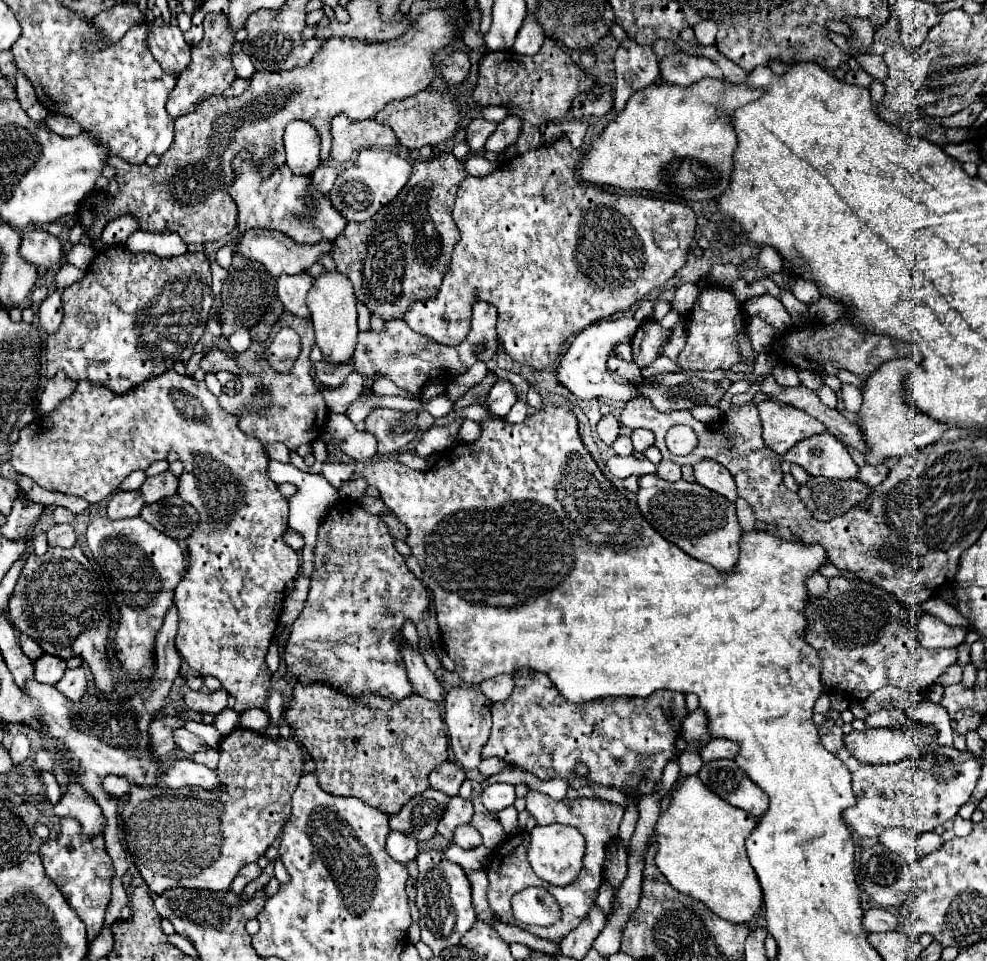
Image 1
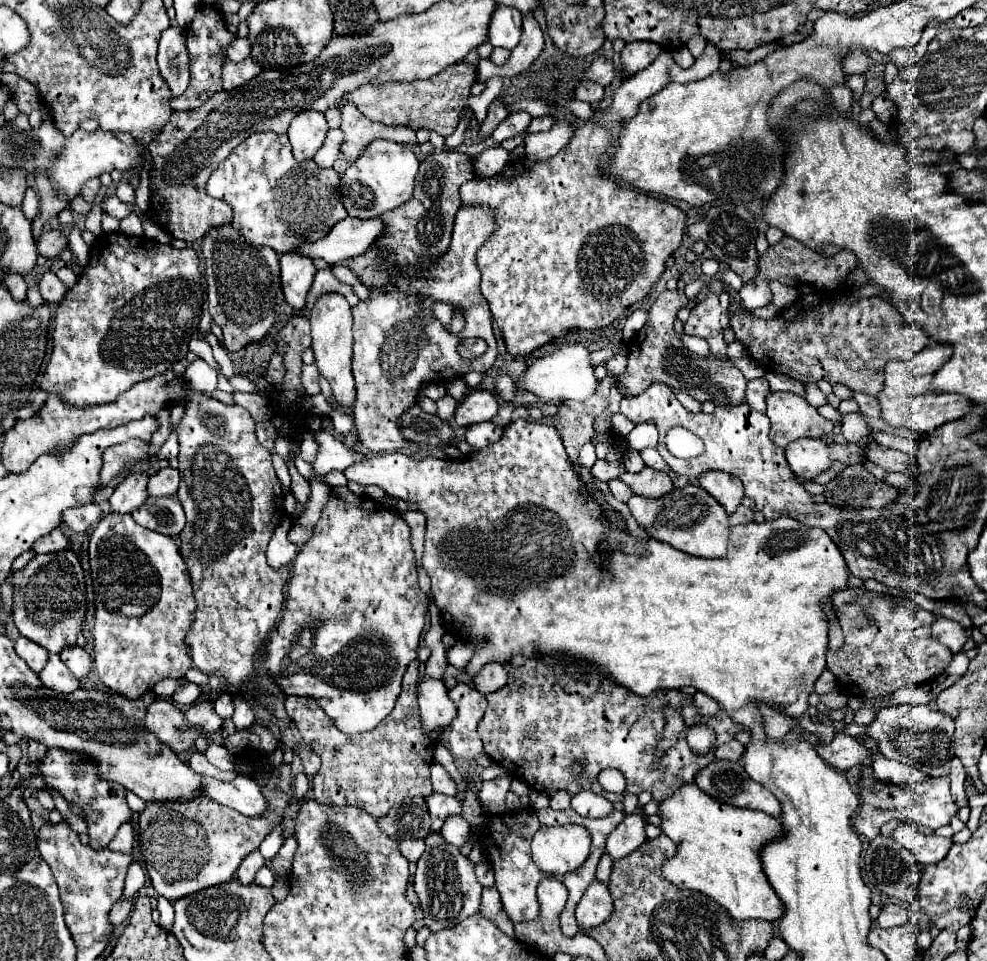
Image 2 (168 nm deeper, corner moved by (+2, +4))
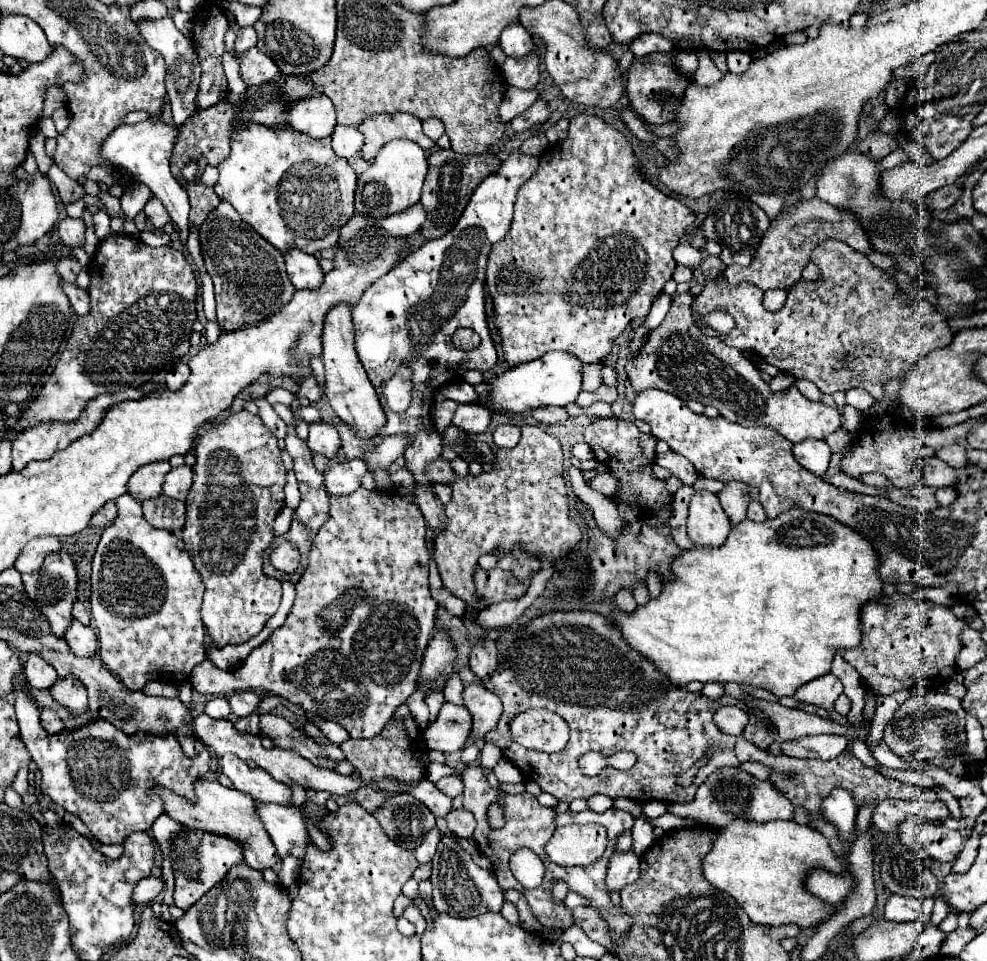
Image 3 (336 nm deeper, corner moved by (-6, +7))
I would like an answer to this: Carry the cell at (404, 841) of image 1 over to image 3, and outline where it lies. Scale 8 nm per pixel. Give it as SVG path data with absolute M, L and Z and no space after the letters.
M433 828L433 830L431 830L427 836L425 836L423 844L421 844L419 848L415 848L415 858L417 858L417 862L419 862L419 864L431 862L431 858L435 856L435 848L437 848L439 838L441 838L441 834L439 834L439 832Z

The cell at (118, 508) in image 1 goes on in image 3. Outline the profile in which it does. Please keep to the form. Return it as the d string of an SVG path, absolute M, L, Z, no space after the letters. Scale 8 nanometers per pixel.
M155 462L141 466L127 484L127 494L131 494L135 500L143 502L147 498L155 498L161 494L161 484L165 474L171 470L169 462Z

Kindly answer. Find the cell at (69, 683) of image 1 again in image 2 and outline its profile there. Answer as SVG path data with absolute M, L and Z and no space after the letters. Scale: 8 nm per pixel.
M79 645L65 647L61 651L61 659L77 679L83 679L91 669L91 653L85 647L79 647Z

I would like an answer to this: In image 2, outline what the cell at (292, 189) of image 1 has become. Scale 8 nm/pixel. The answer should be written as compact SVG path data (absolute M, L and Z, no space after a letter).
M253 133L219 163L205 185L207 195L223 199L233 209L231 225L251 243L267 245L279 255L303 243L325 237L335 223L347 217L339 193L339 173L321 169L313 159L297 161L287 135Z

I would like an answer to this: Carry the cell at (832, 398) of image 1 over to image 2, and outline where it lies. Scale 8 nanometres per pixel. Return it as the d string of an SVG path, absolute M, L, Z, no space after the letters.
M815 383L805 385L805 399L807 399L813 407L819 407L819 405L827 403L827 397L821 393L821 389L819 389Z

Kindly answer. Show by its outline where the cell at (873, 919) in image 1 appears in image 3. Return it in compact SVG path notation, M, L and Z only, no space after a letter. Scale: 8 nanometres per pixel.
M891 894L885 904L885 918L895 922L913 922L921 914L921 902L917 898L905 898Z

